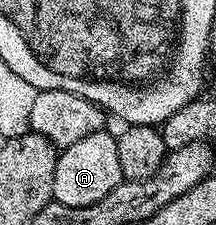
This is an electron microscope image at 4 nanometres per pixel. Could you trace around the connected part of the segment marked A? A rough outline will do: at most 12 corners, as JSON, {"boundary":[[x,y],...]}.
{"boundary":[[104,129],[58,152],[52,200],[101,201],[124,182]]}

